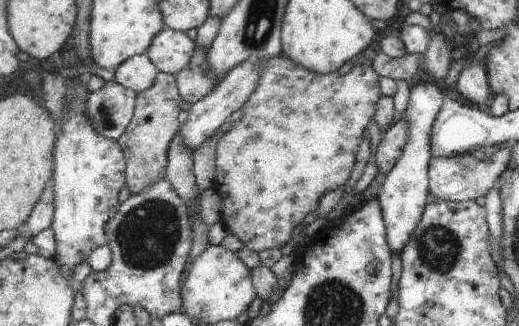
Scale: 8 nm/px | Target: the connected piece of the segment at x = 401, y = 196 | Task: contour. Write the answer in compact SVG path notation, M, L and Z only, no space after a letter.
M420 81L411 84L409 102L403 113L408 121L408 143L404 147L402 157L398 159L396 166L386 176L376 198L382 205L388 240L392 252L402 254L404 247L408 245L414 236L418 217L422 213L422 207L426 203L426 185L428 185L430 155L430 127L434 125L439 111L444 103L444 91L440 93L432 81Z

